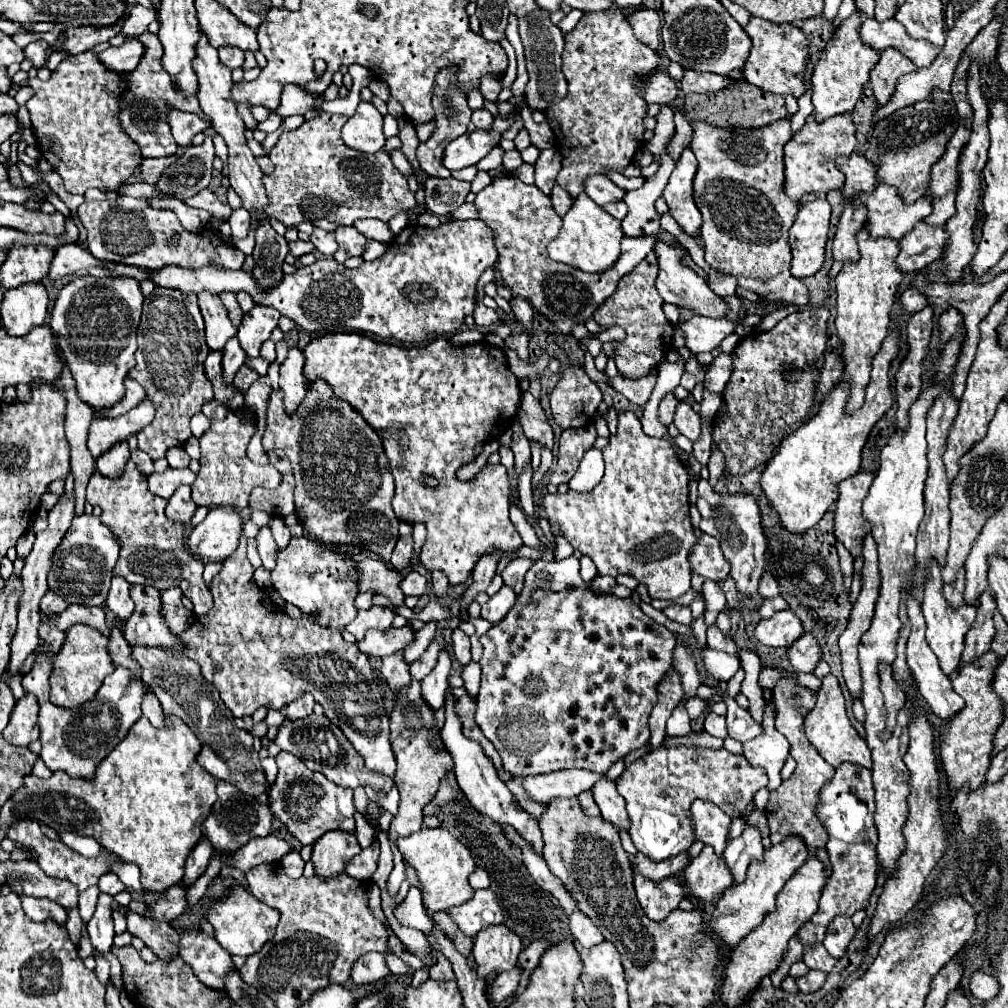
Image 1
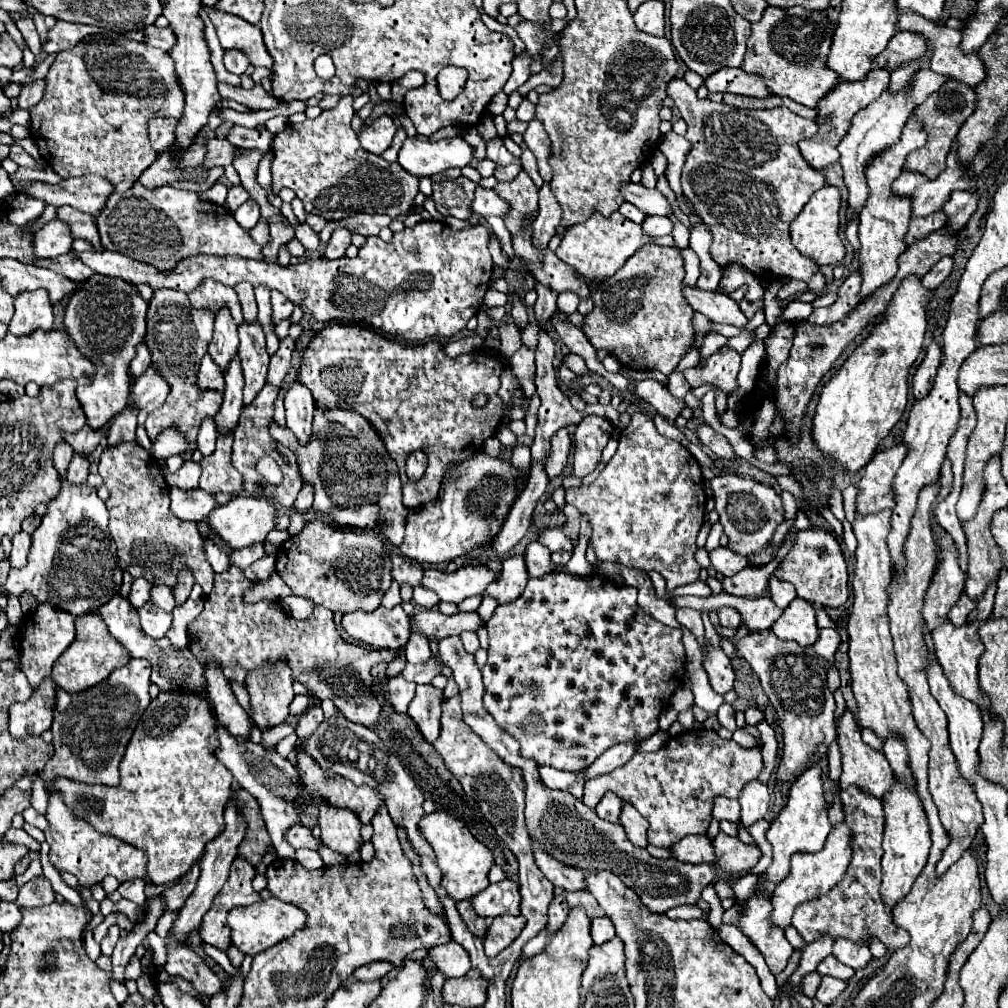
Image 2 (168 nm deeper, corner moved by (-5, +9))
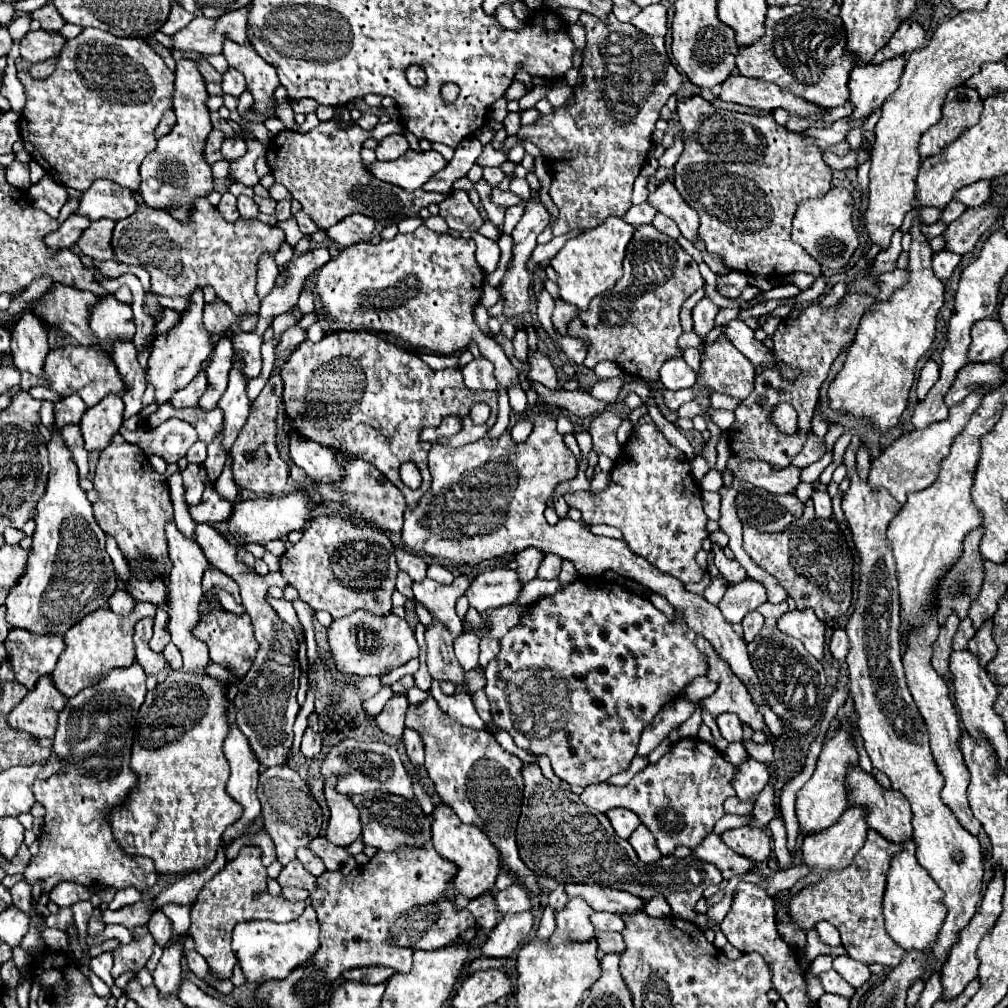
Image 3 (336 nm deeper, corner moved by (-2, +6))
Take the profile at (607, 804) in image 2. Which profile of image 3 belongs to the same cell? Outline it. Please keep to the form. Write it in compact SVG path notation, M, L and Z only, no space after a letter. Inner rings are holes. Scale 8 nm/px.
M611 808L607 812L607 818L611 822L611 826L615 828L615 832L621 838L629 838L629 834L635 830L635 826L639 824L639 818L635 812L627 810L627 808Z

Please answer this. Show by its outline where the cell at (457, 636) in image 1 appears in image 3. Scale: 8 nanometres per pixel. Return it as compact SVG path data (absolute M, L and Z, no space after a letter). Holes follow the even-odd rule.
M461 634L455 640L455 656L465 670L473 670L479 664L479 638Z

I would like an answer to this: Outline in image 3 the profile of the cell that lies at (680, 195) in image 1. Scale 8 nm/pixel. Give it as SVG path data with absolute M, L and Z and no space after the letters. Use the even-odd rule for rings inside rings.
M703 296L697 306L693 308L693 324L695 324L695 332L701 336L701 340L705 340L705 334L715 326L715 316L719 312L719 306L715 306L707 296Z

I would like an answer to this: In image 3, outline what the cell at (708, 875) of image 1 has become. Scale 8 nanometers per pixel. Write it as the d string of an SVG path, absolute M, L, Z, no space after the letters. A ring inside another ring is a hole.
M735 828L735 830L725 830L721 834L721 840L737 854L753 860L753 862L763 862L769 852L771 852L771 838L767 836L765 830L759 828Z

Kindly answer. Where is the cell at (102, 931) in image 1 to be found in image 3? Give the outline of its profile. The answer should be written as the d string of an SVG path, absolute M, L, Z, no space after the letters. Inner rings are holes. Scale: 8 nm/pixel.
M101 952L99 956L91 958L91 972L95 972L107 986L113 986L111 978L111 966L113 966L113 954L111 952Z

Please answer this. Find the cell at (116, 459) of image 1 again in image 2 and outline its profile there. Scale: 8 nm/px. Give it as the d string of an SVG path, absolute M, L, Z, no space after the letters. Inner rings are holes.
M124 409L108 429L108 445L116 445L120 441L134 441L134 431L136 431L136 413Z

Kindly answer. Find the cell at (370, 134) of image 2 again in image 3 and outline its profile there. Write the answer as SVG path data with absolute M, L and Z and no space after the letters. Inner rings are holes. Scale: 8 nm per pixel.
M391 134L379 142L379 146L375 148L375 154L377 154L377 160L397 160L403 152L407 152L407 148L409 148L409 142L403 134Z

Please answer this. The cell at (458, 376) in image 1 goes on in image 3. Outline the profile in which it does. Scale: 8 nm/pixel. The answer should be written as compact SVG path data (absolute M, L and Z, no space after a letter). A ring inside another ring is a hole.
M339 330L327 334L319 342L305 340L287 358L281 378L285 382L283 404L291 426L327 448L343 448L371 462L403 492L409 508L415 508L431 486L427 466L429 444L419 442L421 428L439 426L447 416L459 416L463 422L461 434L455 438L439 438L439 442L467 444L483 438L497 420L497 390L473 392L463 384L459 368L435 372L417 354L401 350L365 330ZM473 402L487 402L491 406L491 416L481 426L473 424L469 418ZM409 460L419 466L423 476L421 488L417 490L409 490L399 478L399 466Z

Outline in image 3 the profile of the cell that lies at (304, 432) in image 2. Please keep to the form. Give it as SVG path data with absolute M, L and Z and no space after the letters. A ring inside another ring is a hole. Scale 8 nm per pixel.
M295 428L289 432L289 454L295 464L301 466L315 482L335 482L341 476L341 468L335 464L333 450L305 438Z

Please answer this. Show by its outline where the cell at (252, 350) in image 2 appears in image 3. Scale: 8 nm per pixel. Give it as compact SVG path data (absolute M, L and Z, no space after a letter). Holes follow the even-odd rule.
M239 352L235 362L233 362L233 368L229 372L227 392L223 394L223 398L217 404L225 412L225 438L223 438L223 446L227 450L231 448L231 444L237 438L237 434L245 426L245 422L249 418L249 410L251 410L251 400L247 398L249 378L243 374L243 366L245 366L245 362L243 362L243 356Z

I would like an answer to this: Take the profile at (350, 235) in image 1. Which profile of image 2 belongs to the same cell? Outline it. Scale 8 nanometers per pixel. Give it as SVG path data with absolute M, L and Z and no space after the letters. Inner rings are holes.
M340 227L332 233L332 239L328 241L322 257L324 259L340 259L348 245L350 245L350 231L346 227Z

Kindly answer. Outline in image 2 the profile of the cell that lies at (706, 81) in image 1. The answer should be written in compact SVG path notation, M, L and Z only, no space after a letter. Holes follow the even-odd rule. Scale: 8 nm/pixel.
M732 67L720 69L718 73L710 75L704 83L712 93L734 93L734 95L746 95L746 97L772 95L770 89L764 85L762 77L750 75L744 69L732 69Z

